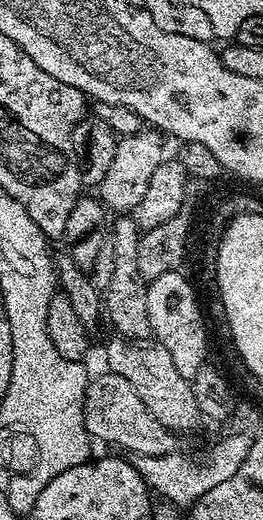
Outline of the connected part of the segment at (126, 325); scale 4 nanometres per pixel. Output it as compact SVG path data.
M117 217L111 223L111 251L113 247L113 268L109 271L109 288L103 291L103 311L117 326L116 334L130 341L149 341L153 339L151 316L147 309L147 280L139 273L137 246L143 232L133 217Z

